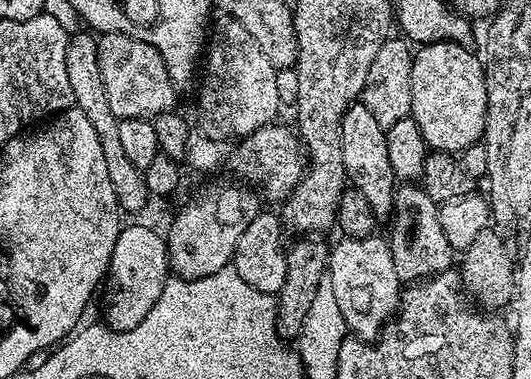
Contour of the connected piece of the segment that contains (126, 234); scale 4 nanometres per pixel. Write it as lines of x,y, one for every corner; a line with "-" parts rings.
134,223
131,227
123,226
116,237
116,249
112,249
110,268
106,270
104,292
104,323
114,331
136,329
152,305
160,297
168,278
170,258
166,256
166,241
150,227
141,227

